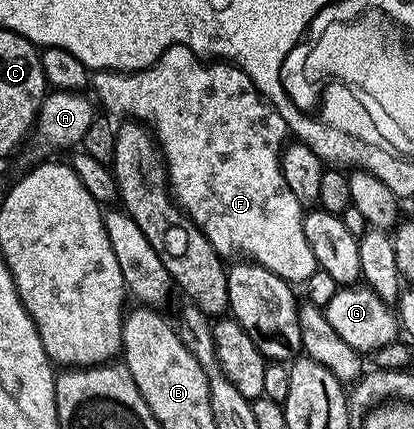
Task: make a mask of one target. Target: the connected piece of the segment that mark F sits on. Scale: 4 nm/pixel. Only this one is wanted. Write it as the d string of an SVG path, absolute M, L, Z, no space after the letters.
M174 44L164 50L156 63L139 72L95 71L92 88L98 91L107 113L123 112L123 117L148 122L166 157L173 195L219 256L252 258L253 263L263 264L272 274L291 282L304 282L319 271L316 254L312 254L312 246L304 238L304 205L284 182L282 150L288 140L286 123L247 72L237 64L207 62L191 48Z

